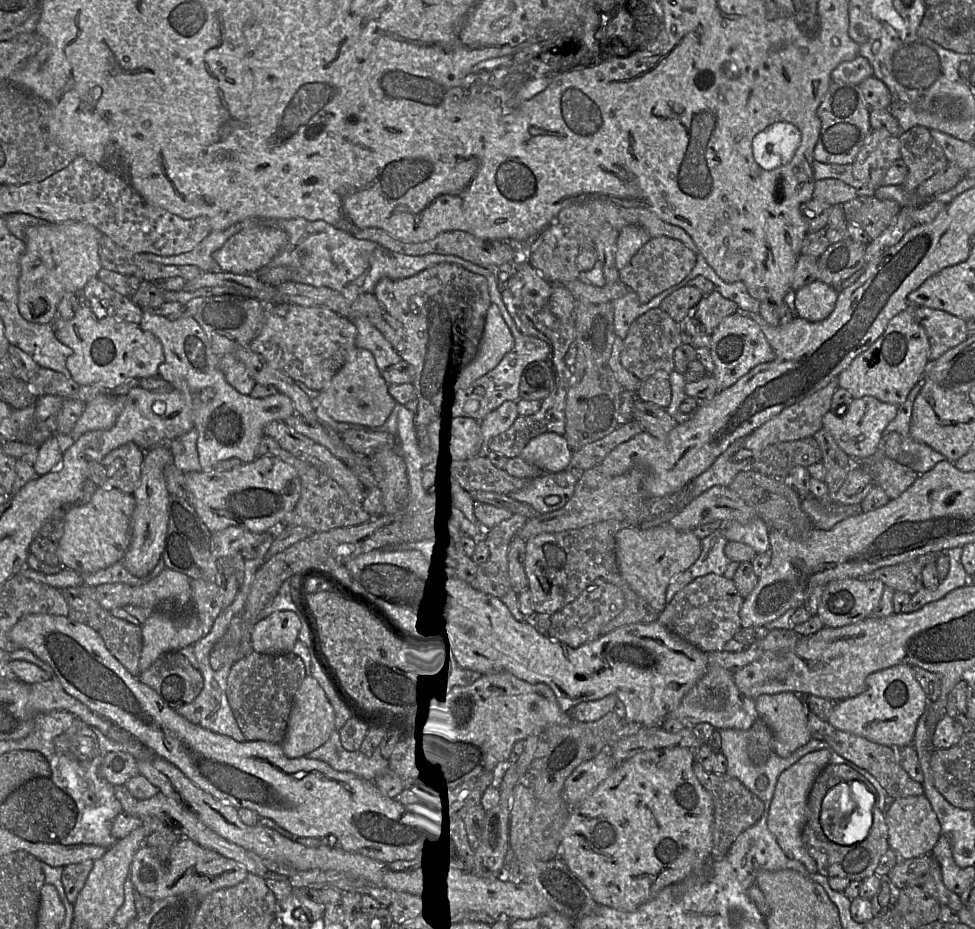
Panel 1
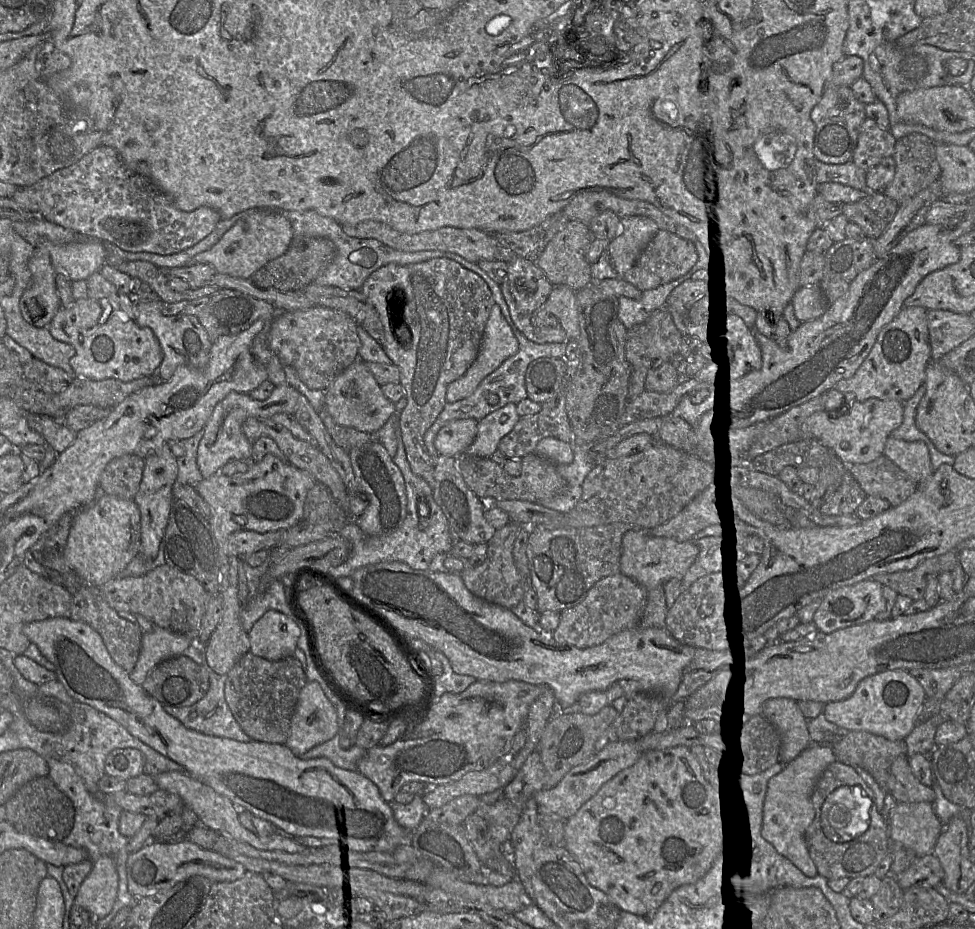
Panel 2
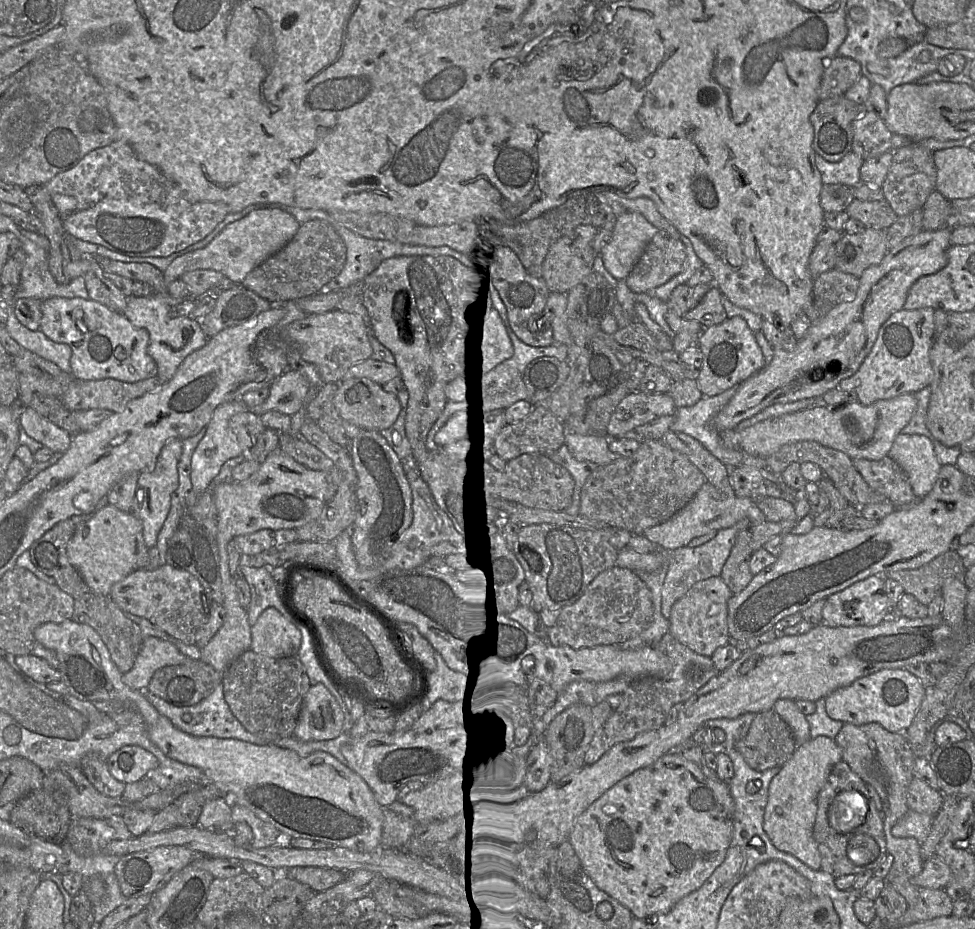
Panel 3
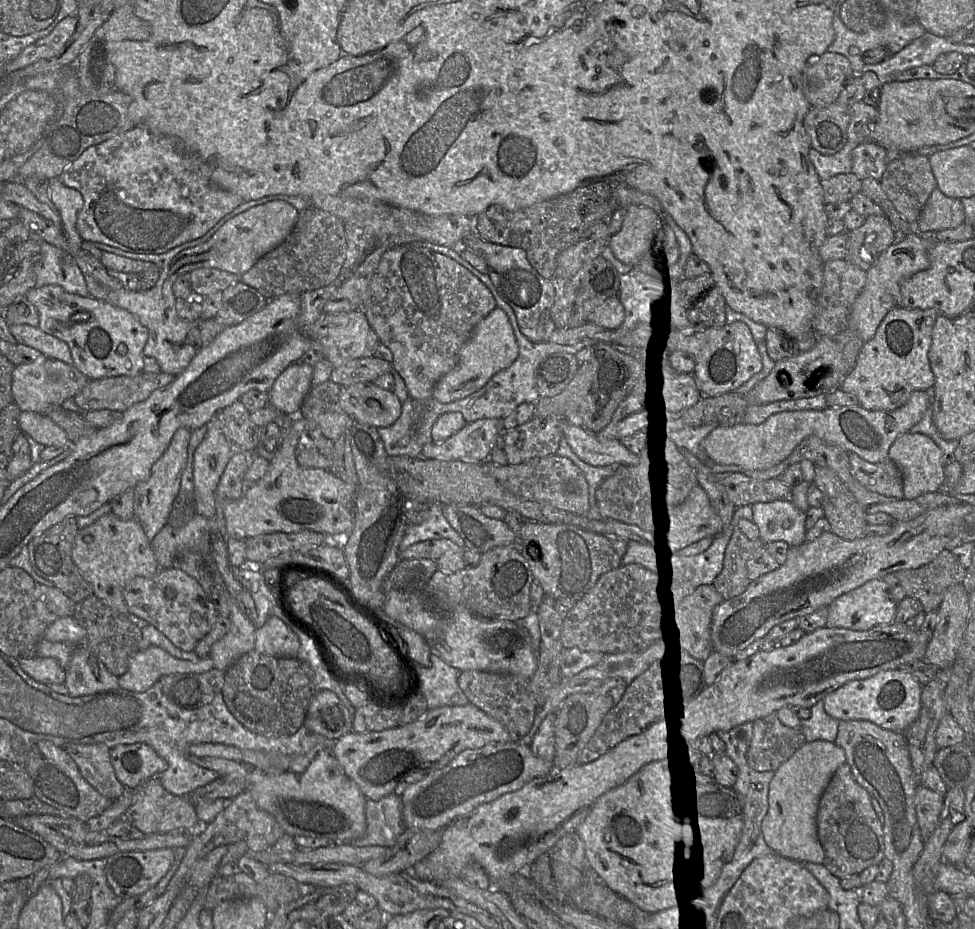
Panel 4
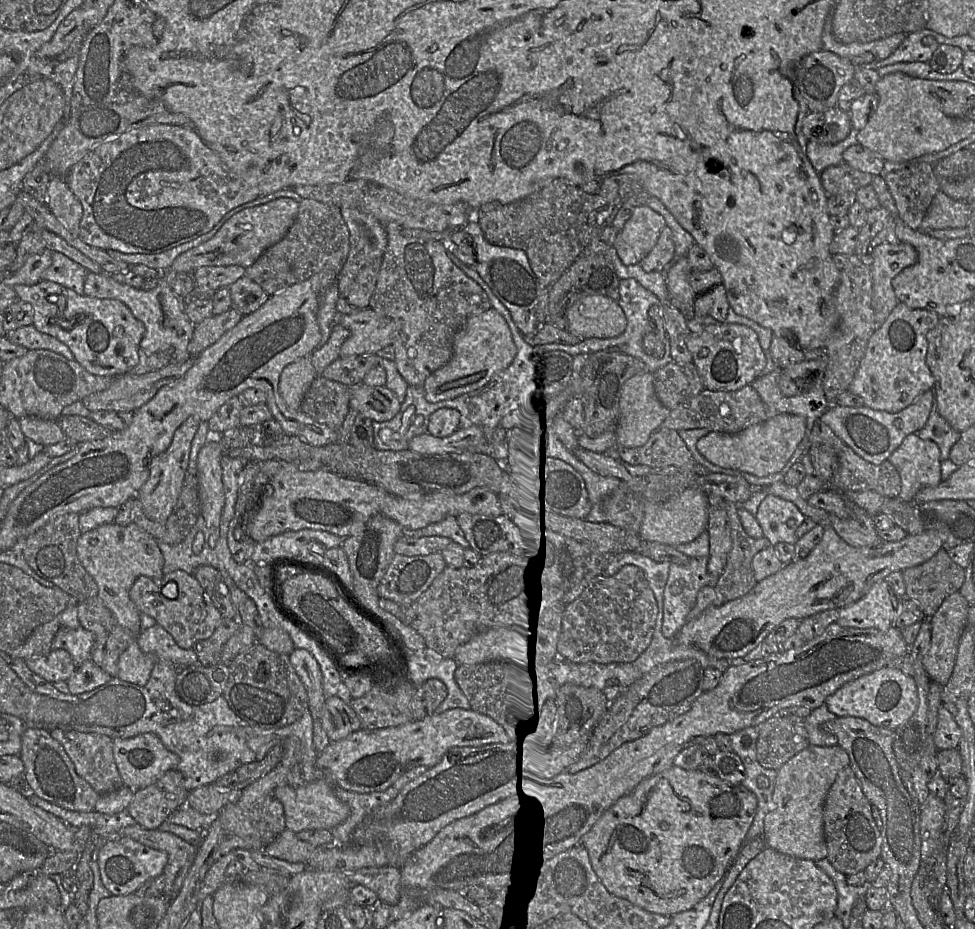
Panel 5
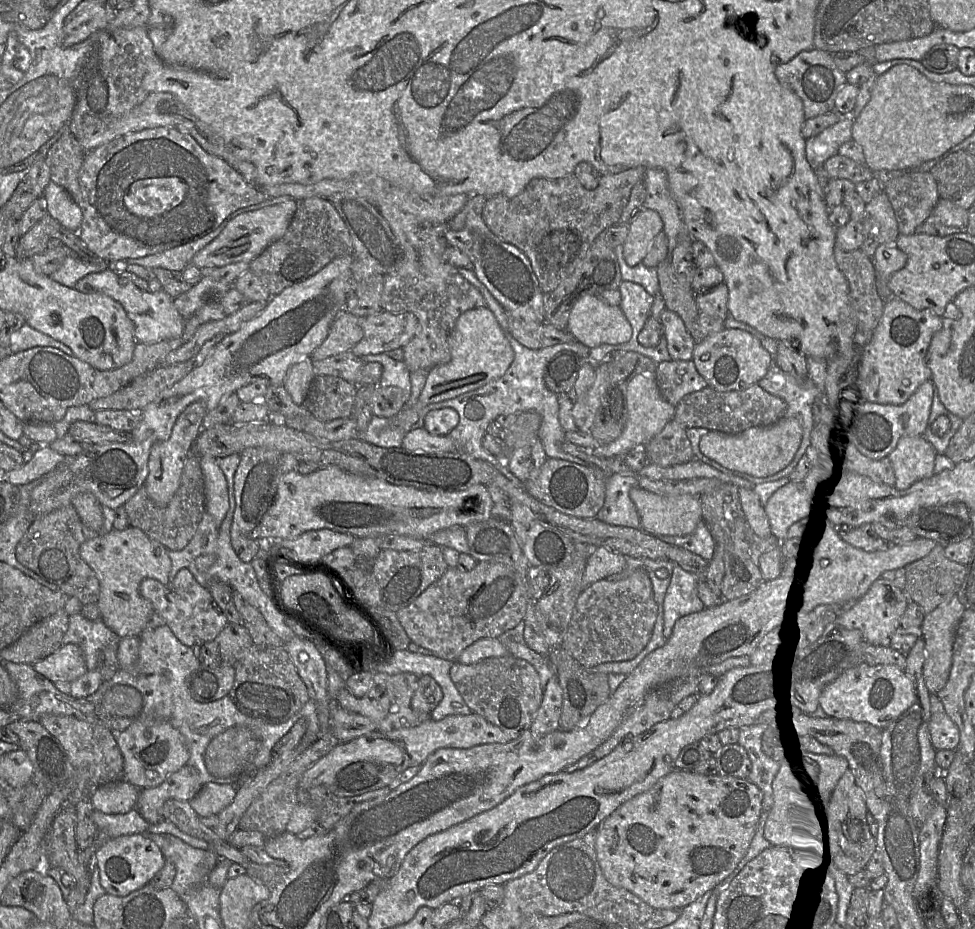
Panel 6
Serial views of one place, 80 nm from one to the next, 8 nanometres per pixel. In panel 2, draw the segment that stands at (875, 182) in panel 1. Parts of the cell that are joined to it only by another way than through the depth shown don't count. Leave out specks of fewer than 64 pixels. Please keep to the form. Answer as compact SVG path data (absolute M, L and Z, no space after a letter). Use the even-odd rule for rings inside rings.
M866 118L859 128L852 160L856 166L868 171L884 158L893 156L896 141L890 130L882 129L874 120Z

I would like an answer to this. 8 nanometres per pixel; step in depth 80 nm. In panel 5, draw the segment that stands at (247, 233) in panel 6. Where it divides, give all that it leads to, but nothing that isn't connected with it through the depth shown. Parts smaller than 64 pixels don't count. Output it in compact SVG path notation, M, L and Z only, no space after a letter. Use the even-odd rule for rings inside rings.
M279 198L266 204L245 209L232 216L208 241L179 255L169 270L193 273L205 266L251 266L269 247L278 243L294 223L299 203L290 198Z

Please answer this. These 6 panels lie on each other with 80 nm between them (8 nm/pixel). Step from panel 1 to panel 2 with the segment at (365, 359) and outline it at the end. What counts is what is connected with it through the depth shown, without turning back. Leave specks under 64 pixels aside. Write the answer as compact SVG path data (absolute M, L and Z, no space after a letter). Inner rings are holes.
M356 360L347 367L325 390L324 408L339 425L375 434L396 411L395 403L383 393L366 362Z

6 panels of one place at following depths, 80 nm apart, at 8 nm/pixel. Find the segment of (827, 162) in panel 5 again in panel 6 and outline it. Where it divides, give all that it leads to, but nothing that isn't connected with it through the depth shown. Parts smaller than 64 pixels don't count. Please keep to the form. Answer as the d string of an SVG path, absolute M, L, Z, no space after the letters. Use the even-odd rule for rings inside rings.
M844 114L834 125L806 139L806 158L812 169L823 167L826 160L838 153L843 143L852 139L854 118L853 114Z

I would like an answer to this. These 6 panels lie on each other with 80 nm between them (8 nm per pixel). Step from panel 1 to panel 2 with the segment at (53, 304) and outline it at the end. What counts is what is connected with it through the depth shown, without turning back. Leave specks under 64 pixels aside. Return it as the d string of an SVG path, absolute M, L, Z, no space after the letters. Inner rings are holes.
M86 238L66 244L44 241L37 244L28 261L31 281L19 301L22 317L36 327L48 327L60 306L55 277L58 273L66 275L72 282L86 280L107 262L104 243L96 238Z

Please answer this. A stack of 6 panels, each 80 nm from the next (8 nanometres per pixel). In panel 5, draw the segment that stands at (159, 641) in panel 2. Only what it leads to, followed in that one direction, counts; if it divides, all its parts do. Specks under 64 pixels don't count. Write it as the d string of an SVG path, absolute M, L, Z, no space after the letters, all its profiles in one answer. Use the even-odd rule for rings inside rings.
M134 641L120 655L117 676L120 680L139 686L147 684L156 657L141 651L137 641Z

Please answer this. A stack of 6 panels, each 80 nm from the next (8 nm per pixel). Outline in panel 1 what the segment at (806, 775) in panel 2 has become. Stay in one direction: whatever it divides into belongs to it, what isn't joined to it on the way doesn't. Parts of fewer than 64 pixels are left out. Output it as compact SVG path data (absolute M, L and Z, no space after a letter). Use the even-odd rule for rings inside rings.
M821 749L805 754L784 770L777 780L768 813L768 829L775 836L783 852L789 858L802 863L810 873L818 873L818 870L816 862L807 852L802 840L802 831L806 823L807 800L817 776L829 763L829 750Z

